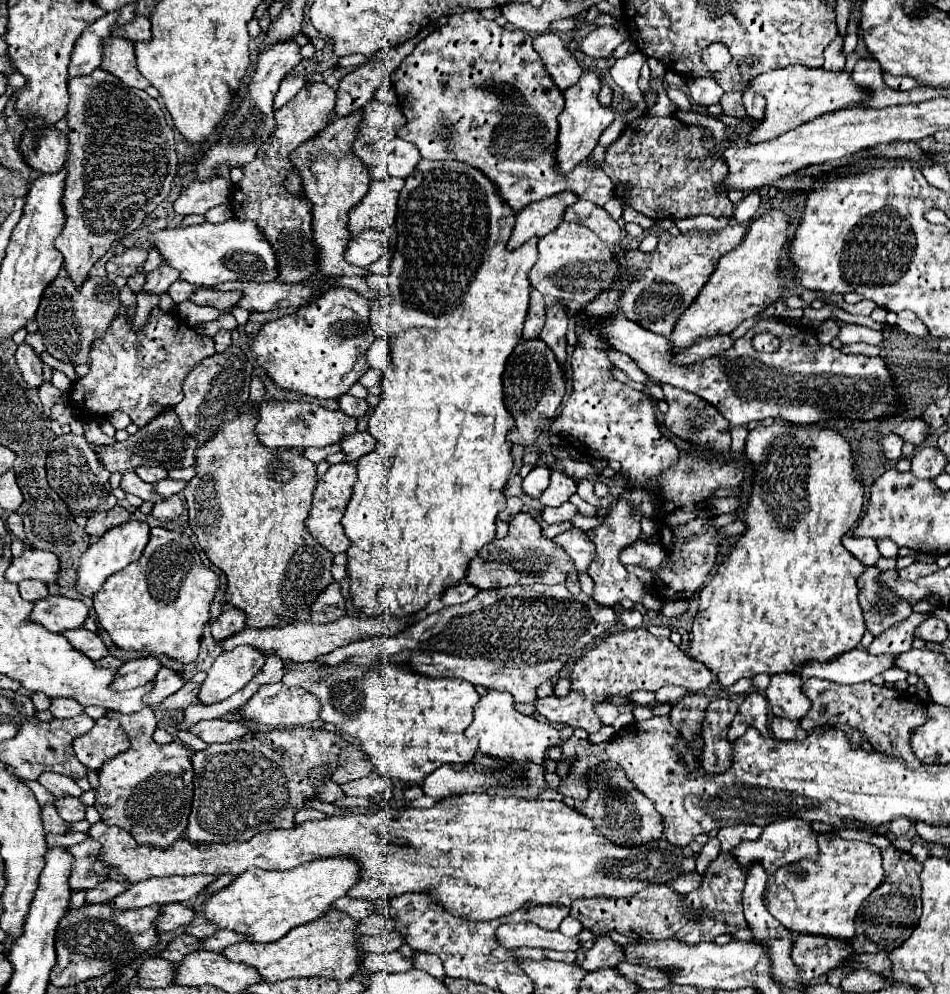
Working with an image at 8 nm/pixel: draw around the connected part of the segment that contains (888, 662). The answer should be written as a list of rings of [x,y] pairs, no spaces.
[[[857,646],[855,650],[841,654],[839,658],[833,658],[831,662],[811,662],[805,664],[801,670],[803,678],[825,678],[833,680],[837,684],[857,684],[871,680],[873,676],[885,672],[887,668],[893,668],[897,660],[897,654],[869,654],[863,646]]]

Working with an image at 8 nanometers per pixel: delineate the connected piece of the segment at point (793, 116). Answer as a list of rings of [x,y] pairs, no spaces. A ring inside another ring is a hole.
[[[801,64],[765,72],[765,74],[757,76],[747,86],[747,90],[753,90],[753,92],[759,92],[761,96],[765,96],[767,110],[765,110],[761,128],[755,128],[749,138],[741,138],[731,144],[737,148],[765,142],[769,138],[775,138],[777,134],[783,134],[783,132],[799,126],[801,122],[809,122],[821,114],[857,106],[857,102],[861,102],[861,98],[865,98],[865,90],[861,90],[861,86],[853,86],[853,78],[849,78],[849,72],[845,72],[845,70],[827,72],[823,68],[807,68]]]

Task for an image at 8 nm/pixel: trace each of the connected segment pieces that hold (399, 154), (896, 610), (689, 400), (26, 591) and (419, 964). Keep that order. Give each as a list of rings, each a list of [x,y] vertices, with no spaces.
[[[395,138],[395,140],[387,142],[387,146],[381,152],[381,158],[387,164],[391,176],[407,178],[409,174],[413,174],[415,166],[419,164],[421,154],[415,144],[401,140],[401,138]]]
[[[867,568],[859,578],[859,602],[865,626],[873,636],[885,632],[913,612],[905,600],[899,600],[889,588],[881,588],[877,584],[877,574],[877,568]]]
[[[661,386],[665,392],[665,402],[669,404],[669,412],[665,414],[665,426],[679,438],[687,438],[693,446],[701,446],[705,450],[713,450],[719,454],[727,454],[731,448],[731,434],[729,434],[729,422],[723,418],[723,414],[705,402],[703,398],[689,394],[685,390],[679,390],[675,386]]]
[[[23,580],[19,584],[19,592],[21,592],[21,598],[25,598],[27,602],[37,602],[37,600],[43,600],[49,596],[47,586],[37,580]]]
[[[421,952],[413,954],[413,966],[417,970],[423,970],[423,972],[435,976],[435,978],[443,978],[445,976],[445,970],[443,970],[441,960],[435,958],[435,956],[431,956],[431,954],[421,954]]]

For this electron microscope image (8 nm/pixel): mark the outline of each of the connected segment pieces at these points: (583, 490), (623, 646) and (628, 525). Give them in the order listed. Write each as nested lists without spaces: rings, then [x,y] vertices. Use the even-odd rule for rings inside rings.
[[[589,478],[579,480],[579,484],[577,484],[577,494],[579,494],[585,502],[589,502],[591,506],[595,506],[595,508],[609,508],[609,502],[607,502],[605,498],[597,498],[597,496],[595,496],[595,492],[593,492],[593,480],[589,480]]]
[[[645,628],[623,630],[609,634],[595,648],[587,650],[581,658],[573,662],[571,668],[571,690],[567,696],[557,698],[555,694],[537,700],[537,712],[555,724],[567,724],[571,728],[581,728],[587,734],[601,730],[601,720],[595,714],[595,706],[609,696],[629,696],[635,690],[657,692],[667,684],[683,686],[689,692],[701,692],[713,682],[709,668],[689,654],[681,652],[669,638],[655,638]],[[635,640],[635,642],[633,642]]]
[[[625,490],[621,494],[621,500],[617,504],[613,504],[609,508],[609,512],[605,514],[603,524],[587,532],[587,536],[591,538],[591,542],[597,548],[595,556],[593,556],[593,562],[589,564],[589,570],[587,570],[587,574],[591,576],[591,580],[595,584],[595,588],[593,588],[593,600],[597,604],[601,604],[601,606],[607,606],[607,608],[613,608],[623,598],[629,598],[631,602],[639,604],[641,598],[645,596],[645,584],[637,576],[629,574],[625,570],[625,566],[619,562],[619,552],[625,546],[629,546],[635,540],[639,540],[639,534],[641,534],[641,516],[633,516],[631,514],[631,502],[643,512],[643,516],[651,518],[651,516],[657,514],[657,504],[655,504],[655,500],[653,500],[651,494],[639,492],[639,490]]]

